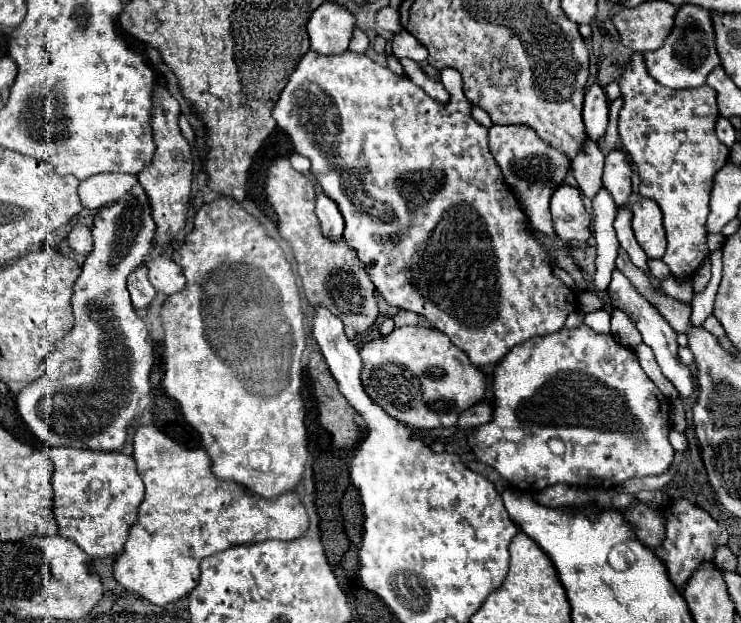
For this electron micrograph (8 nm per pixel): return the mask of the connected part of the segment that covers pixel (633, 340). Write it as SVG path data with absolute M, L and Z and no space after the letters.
M620 309L612 311L612 335L622 341L622 345L634 349L642 339L640 333L636 329L636 325L630 321L630 317L626 317L626 313L622 313Z

